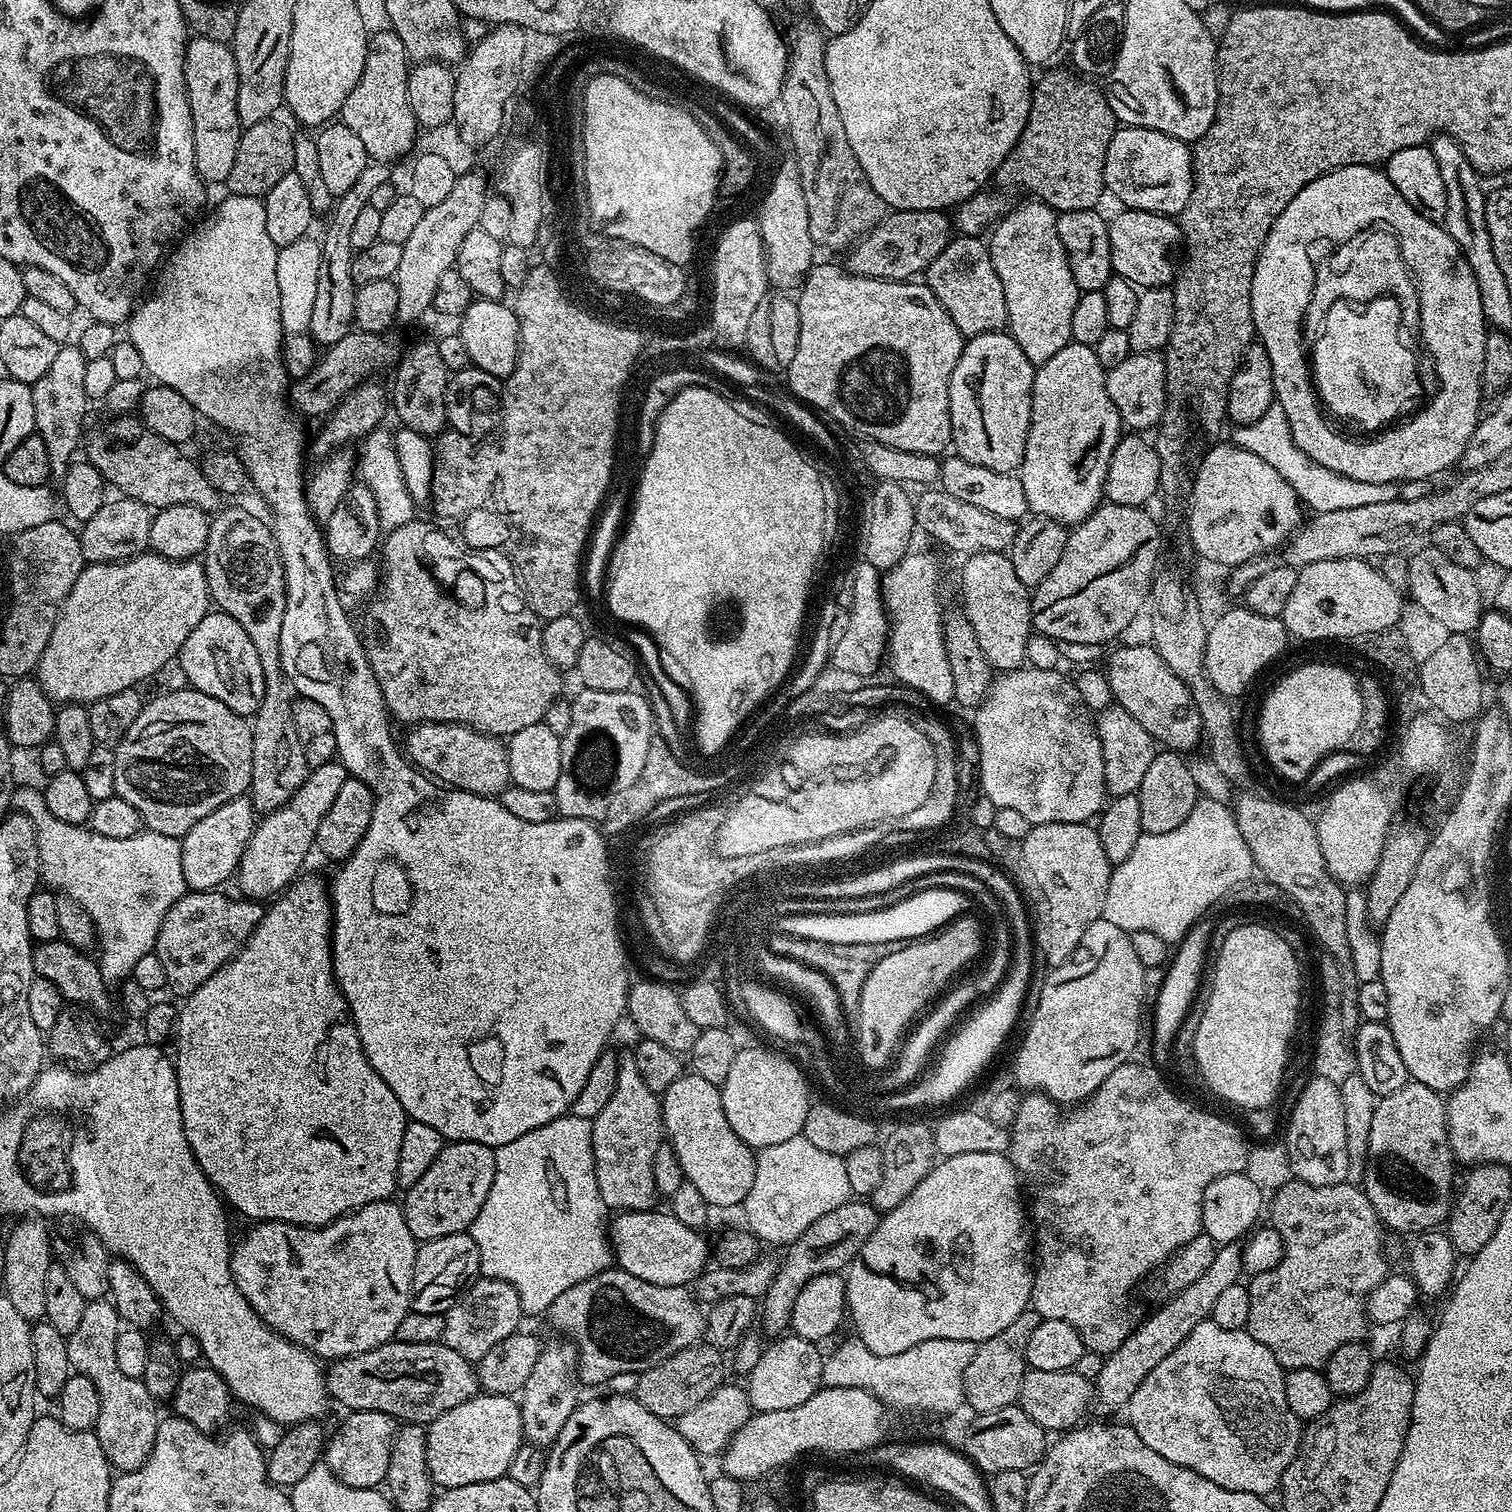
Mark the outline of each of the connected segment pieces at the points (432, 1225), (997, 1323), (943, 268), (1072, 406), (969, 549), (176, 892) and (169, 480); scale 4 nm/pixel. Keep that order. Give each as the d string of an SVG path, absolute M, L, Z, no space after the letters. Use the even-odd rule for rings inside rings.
M465 1140L445 1143L438 1158L430 1162L430 1170L403 1193L404 1217L412 1237L423 1242L468 1232L478 1210L482 1210L482 1202L486 1202L486 1194L490 1194L490 1186L494 1186L495 1169L496 1154L490 1146Z
M987 1152L986 1154L958 1154L945 1156L932 1165L926 1178L894 1206L894 1210L883 1213L877 1224L877 1229L866 1239L865 1244L846 1268L844 1285L846 1286L846 1312L850 1324L856 1327L855 1335L874 1354L889 1356L902 1354L902 1350L910 1350L922 1342L931 1340L969 1340L981 1344L986 1338L994 1338L994 1334L1006 1330L1018 1314L1029 1311L1032 1302L1032 1277L1034 1275L1034 1236L1026 1223L1026 1204L1022 1199L1022 1181L1012 1161L1002 1152Z
M957 235L930 262L926 273L929 290L942 302L946 314L958 326L960 335L971 338L978 334L1001 331L1008 323L1006 298L1002 294L1002 282L994 270L994 262L988 253L987 243L979 236Z
M1075 342L1068 344L1062 350L1058 350L1058 354L1054 354L1054 358L1050 358L1050 362L1041 364L1035 369L1032 378L1032 425L1026 438L1024 457L1018 469L1022 490L1026 490L1026 502L1028 503L1029 513L1045 516L1065 526L1075 526L1082 523L1096 508L1099 508L1105 499L1104 479L1106 478L1106 470L1110 466L1110 458L1114 454L1114 446L1118 446L1122 435L1120 415L1114 406L1114 402L1110 402L1110 394L1106 390L1106 382L1104 381L1105 375L1106 369L1098 362L1095 347L1091 344L1077 344Z
M924 490L921 496L915 497L916 523L921 533L925 532L932 540L937 540L944 548L949 548L952 552L964 552L965 557L970 557L976 552L1003 552L1007 553L1011 549L1016 537L1017 521L997 518L995 514L989 514L986 510L981 510L970 502L962 502L962 498L954 498L946 494L943 490Z
M17 787L12 794L12 803L32 820L36 828L43 883L49 889L64 893L81 904L96 924L96 938L98 949L100 948L98 963L104 983L116 986L129 979L138 958L155 949L162 918L166 918L170 906L174 906L174 902L178 902L178 898L189 891L182 870L180 840L147 830L134 834L134 838L102 838L102 834L93 832L87 826L58 822L58 818L54 818L50 810L46 810L44 793L39 788Z
M131 415L109 419L100 436L89 435L86 440L86 459L104 475L105 481L117 488L120 496L140 500L147 508L159 510L175 504L198 506L203 512L215 514L222 507L221 493L217 492L194 459L183 456L177 445L166 438L158 438L139 419Z

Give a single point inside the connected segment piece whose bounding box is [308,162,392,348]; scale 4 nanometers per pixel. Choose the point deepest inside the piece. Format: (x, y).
(333, 310)

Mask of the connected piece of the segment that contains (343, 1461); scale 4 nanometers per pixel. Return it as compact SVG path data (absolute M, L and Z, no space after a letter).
M362 1410L361 1412L349 1411L345 1416L348 1417L337 1426L336 1433L333 1434L332 1432L327 1437L326 1449L322 1460L325 1464L328 1464L333 1474L344 1482L346 1486L379 1489L388 1478L392 1440L396 1436L397 1421L393 1420L391 1416L381 1412L371 1412L370 1410Z

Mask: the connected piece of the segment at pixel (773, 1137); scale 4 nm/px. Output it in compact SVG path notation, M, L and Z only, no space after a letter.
M741 1047L730 1066L730 1074L726 1074L726 1082L719 1085L726 1122L754 1150L775 1146L799 1134L800 1121L805 1116L804 1084L796 1069L787 1064L787 1058L768 1048Z

